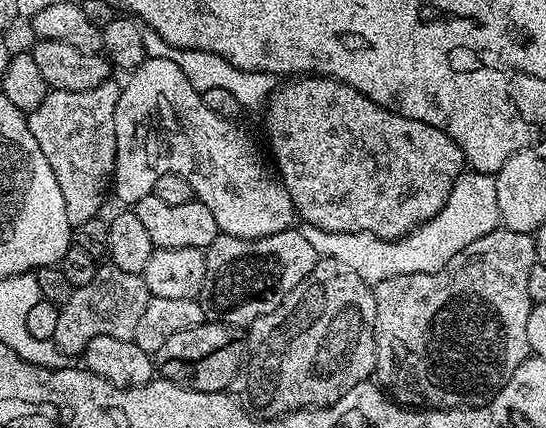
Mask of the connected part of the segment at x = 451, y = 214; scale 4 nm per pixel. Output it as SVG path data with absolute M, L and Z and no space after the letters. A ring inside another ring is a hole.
M471 170L455 183L446 206L402 240L382 240L368 232L326 232L312 224L303 224L301 231L318 256L337 258L337 262L350 266L366 284L374 286L397 274L441 270L441 266L445 266L453 254L465 250L469 242L485 238L485 234L498 227L500 222L494 175Z

